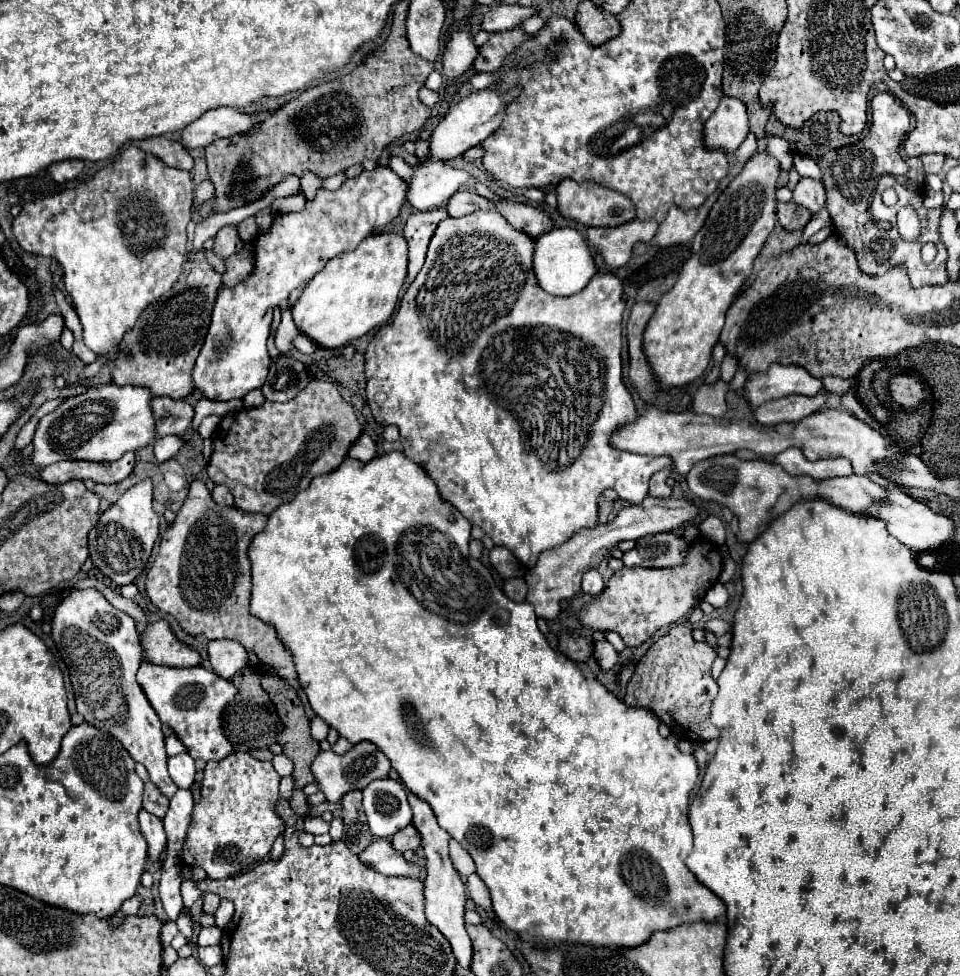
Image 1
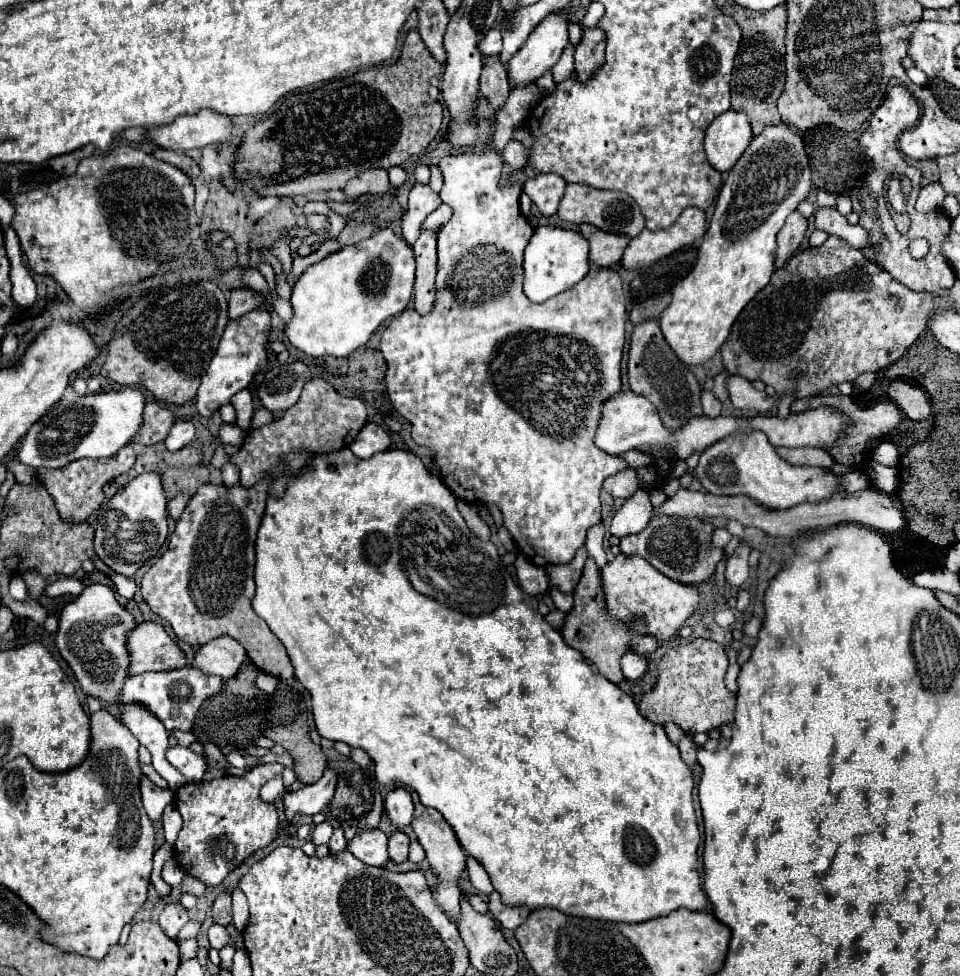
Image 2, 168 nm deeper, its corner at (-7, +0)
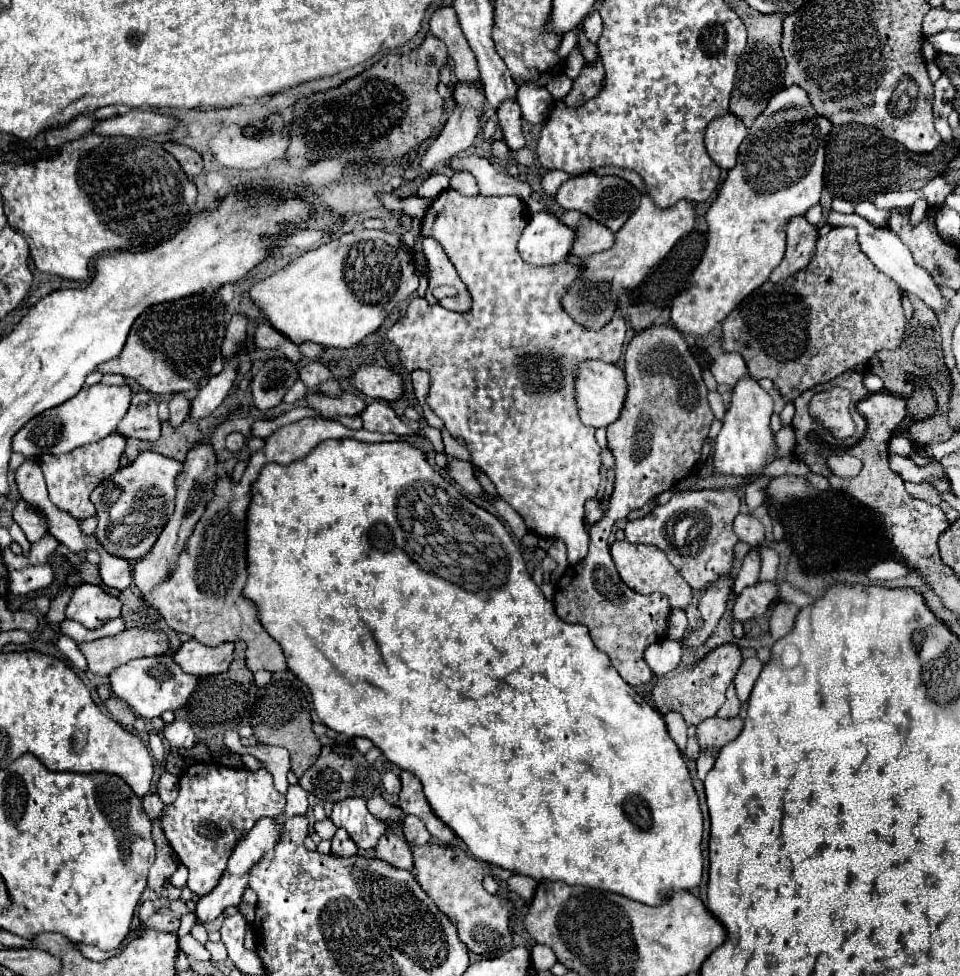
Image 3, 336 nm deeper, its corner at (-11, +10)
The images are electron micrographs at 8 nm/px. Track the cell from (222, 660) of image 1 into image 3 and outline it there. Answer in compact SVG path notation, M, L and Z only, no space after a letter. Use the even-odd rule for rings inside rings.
M188 639L182 643L178 653L174 655L174 661L192 675L204 677L204 675L220 675L224 673L232 663L234 643L222 643L216 647L208 647L198 643L196 639Z

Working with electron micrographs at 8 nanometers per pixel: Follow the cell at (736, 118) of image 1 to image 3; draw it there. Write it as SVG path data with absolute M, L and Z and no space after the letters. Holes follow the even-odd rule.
M726 113L708 125L704 143L712 161L720 163L720 169L734 167L738 147L744 141L746 133L746 125L734 113Z

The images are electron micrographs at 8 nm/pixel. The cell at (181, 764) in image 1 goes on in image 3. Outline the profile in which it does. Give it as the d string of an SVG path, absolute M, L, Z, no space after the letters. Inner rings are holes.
M174 721L174 723L166 725L164 737L172 749L190 749L196 743L192 727L184 721Z

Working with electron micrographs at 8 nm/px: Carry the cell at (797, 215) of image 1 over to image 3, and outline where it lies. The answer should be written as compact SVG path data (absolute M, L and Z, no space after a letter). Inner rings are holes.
M802 215L790 219L786 235L786 255L782 263L772 271L772 281L780 281L786 279L786 275L794 275L794 271L806 267L806 261L810 261L814 255L818 231Z

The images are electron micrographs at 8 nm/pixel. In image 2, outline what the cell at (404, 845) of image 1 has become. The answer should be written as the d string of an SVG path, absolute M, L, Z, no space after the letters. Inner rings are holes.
M394 831L388 837L388 853L390 853L390 861L394 863L404 863L408 859L408 835L402 831Z

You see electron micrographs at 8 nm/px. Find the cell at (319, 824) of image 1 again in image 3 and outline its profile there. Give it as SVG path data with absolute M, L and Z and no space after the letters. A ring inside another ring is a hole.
M322 819L314 823L314 831L320 835L320 839L332 839L336 833L336 825L330 819Z

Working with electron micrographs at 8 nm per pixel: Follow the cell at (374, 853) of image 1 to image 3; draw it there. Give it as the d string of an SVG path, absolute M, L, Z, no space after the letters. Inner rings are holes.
M362 797L336 803L330 819L336 827L344 827L360 849L374 849L378 839L386 833L386 823L382 823L368 811L366 799Z

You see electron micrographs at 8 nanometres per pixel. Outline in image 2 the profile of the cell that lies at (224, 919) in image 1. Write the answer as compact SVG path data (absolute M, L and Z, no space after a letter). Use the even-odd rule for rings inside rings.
M234 891L232 893L232 909L234 909L234 927L238 931L242 931L248 923L248 903L246 903L246 895L242 891Z

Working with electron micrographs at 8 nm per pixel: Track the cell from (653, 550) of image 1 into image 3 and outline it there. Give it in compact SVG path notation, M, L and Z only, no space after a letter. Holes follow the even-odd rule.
M696 489L676 493L666 505L656 505L646 517L628 521L624 535L628 543L656 545L666 553L676 571L692 589L704 589L712 585L720 575L732 571L736 535L732 521L740 511L740 499L732 489Z

